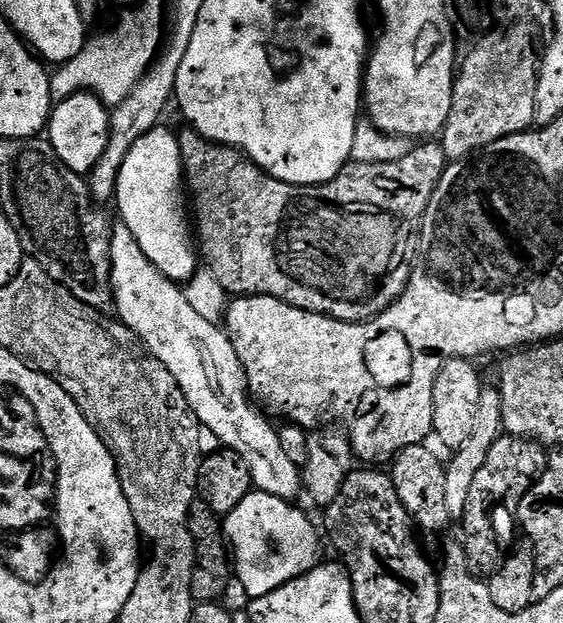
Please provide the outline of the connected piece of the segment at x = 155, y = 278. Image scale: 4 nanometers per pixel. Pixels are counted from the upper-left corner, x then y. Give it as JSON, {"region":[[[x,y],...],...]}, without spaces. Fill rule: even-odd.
{"region":[[[120,222],[112,225],[109,233],[111,238],[111,278],[113,289],[112,303],[117,306],[116,315],[122,324],[126,324],[146,348],[171,370],[175,382],[183,390],[191,410],[197,416],[197,422],[206,433],[214,432],[221,439],[220,443],[226,448],[235,450],[247,462],[251,470],[254,485],[260,491],[272,496],[281,496],[290,502],[296,501],[297,495],[303,492],[303,472],[283,450],[283,445],[277,437],[278,429],[269,425],[270,417],[251,399],[245,383],[245,371],[235,354],[235,346],[229,340],[229,333],[224,327],[212,324],[190,306],[185,297],[182,285],[175,280],[169,280],[153,264],[151,258],[139,248],[135,242],[135,234],[127,230]]]}

